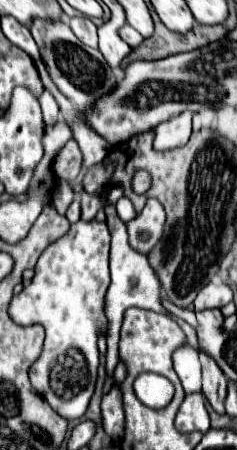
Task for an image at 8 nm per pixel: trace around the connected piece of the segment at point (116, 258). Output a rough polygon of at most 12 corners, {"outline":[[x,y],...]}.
{"outline":[[114,204],[112,232],[106,294],[108,378],[118,364],[126,308],[167,313],[162,284],[148,258],[128,244]]}

